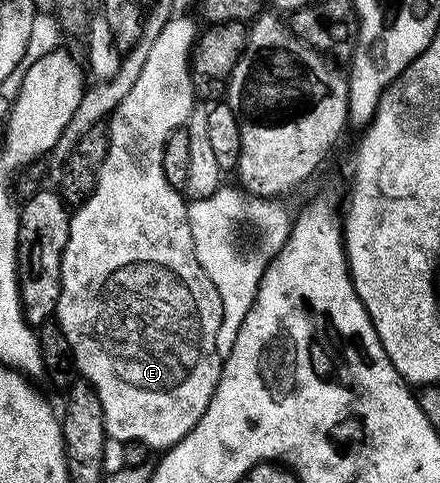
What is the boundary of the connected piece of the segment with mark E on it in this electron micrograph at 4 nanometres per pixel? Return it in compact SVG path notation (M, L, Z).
M173 17L158 33L156 40L150 45L150 53L146 56L146 65L142 65L142 74L130 89L130 94L122 100L122 105L107 120L108 152L106 161L102 161L102 169L98 173L98 181L92 196L85 203L75 208L70 218L70 233L66 241L66 249L62 253L62 293L58 297L58 305L54 316L60 324L62 333L66 333L66 341L70 341L73 364L88 383L98 393L98 401L102 401L102 413L106 417L106 429L109 439L120 439L125 443L145 443L153 452L160 453L173 447L206 413L206 405L210 405L210 397L214 397L216 386L220 380L222 357L218 353L218 325L222 325L224 302L210 277L206 277L206 269L198 261L194 253L194 237L190 233L188 220L188 203L185 196L177 188L166 181L166 169L162 169L164 146L170 133L181 130L192 116L192 108L197 106L198 96L192 88L192 52L198 38L198 26L192 19Z

